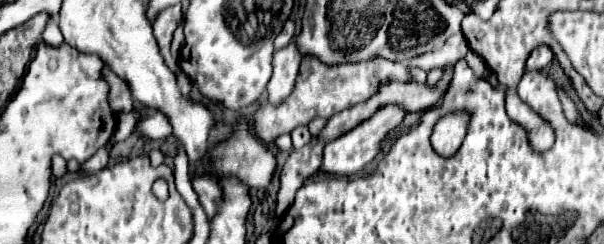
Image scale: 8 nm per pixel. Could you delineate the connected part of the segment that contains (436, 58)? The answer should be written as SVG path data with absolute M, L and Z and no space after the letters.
M457 33L457 35L449 37L449 39L443 43L441 49L435 49L435 51L431 51L431 53L425 53L425 55L423 55L425 59L421 59L421 57L411 59L411 61L409 61L409 67L421 67L421 69L425 69L425 71L429 71L429 69L433 69L433 67L445 67L445 65L449 65L449 63L455 63L457 59L463 59L463 57L467 55L467 51L469 51L469 45L467 45L465 37L463 37L461 33Z

